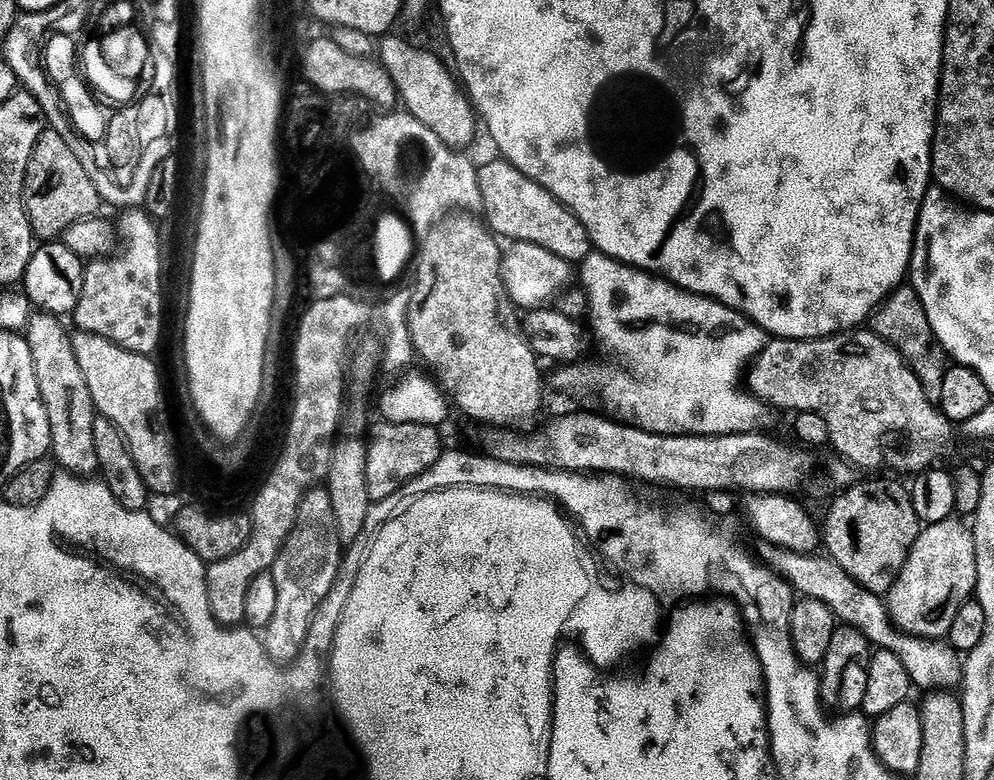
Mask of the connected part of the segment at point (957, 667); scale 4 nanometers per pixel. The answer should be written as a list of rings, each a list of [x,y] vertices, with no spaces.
[[[771,546],[764,550],[763,559],[767,567],[782,577],[796,594],[822,602],[841,625],[860,629],[869,645],[894,653],[917,689],[952,690],[961,683],[962,660],[955,648],[939,639],[905,635],[893,623],[887,603],[858,582],[854,582],[854,578],[850,578],[850,574],[846,574],[846,570],[838,566],[838,562],[820,554],[802,556],[800,553]]]

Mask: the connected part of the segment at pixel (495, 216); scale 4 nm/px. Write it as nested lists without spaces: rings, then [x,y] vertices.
[[[495,159],[489,164],[481,163],[477,174],[479,203],[484,206],[483,219],[487,227],[505,241],[533,243],[562,260],[582,262],[586,259],[594,245],[574,213],[558,198],[554,198],[554,194],[538,186],[538,182],[526,178],[526,174],[522,174],[522,170],[515,168],[509,160]]]

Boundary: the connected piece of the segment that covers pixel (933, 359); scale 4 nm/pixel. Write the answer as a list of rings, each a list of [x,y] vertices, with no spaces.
[[[897,290],[872,313],[870,331],[882,338],[904,359],[908,369],[918,378],[922,390],[929,400],[939,401],[942,394],[942,378],[946,371],[946,353],[936,340],[934,330],[926,318],[926,310],[916,296],[915,291]]]

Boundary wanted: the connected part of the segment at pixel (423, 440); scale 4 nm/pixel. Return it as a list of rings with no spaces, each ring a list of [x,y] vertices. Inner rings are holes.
[[[407,423],[392,429],[394,430],[391,434],[378,436],[367,445],[365,476],[367,476],[367,494],[373,503],[383,502],[389,494],[392,494],[388,492],[399,493],[408,481],[435,465],[444,451],[440,446],[440,438],[436,434],[435,427]]]

